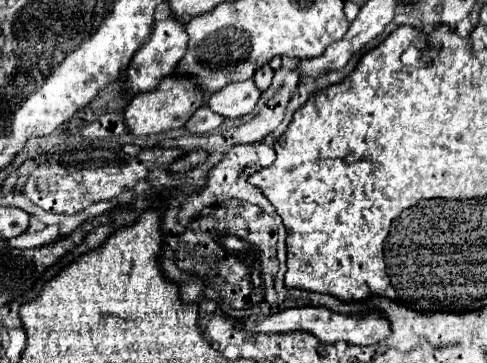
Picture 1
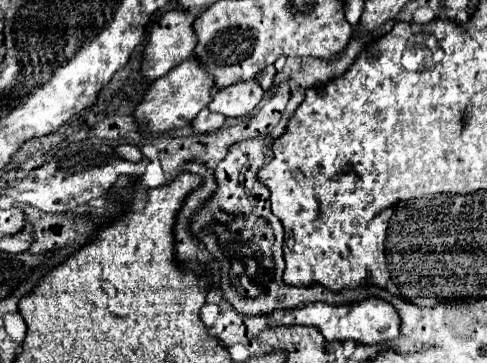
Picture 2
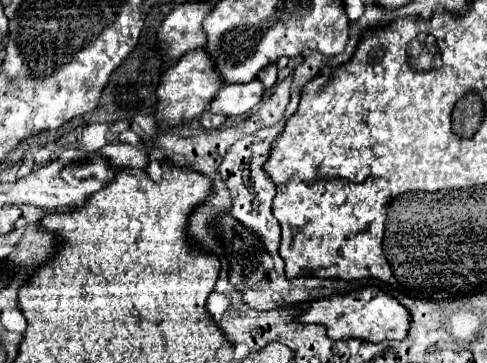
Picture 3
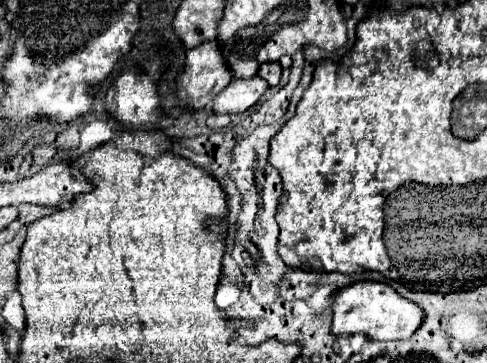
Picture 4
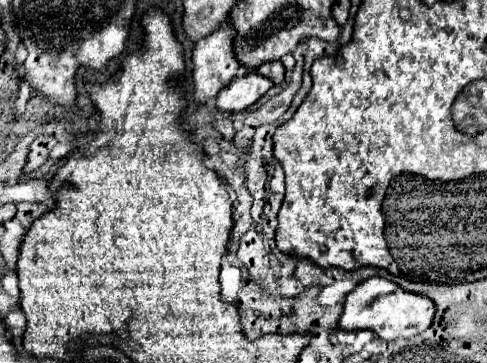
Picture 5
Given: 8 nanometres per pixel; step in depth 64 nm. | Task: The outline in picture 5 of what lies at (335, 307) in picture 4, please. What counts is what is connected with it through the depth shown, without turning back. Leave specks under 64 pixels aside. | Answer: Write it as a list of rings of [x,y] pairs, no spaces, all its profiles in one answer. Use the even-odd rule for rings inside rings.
[[[374,276],[360,282],[354,290],[350,290],[344,298],[344,308],[338,320],[338,330],[356,332],[356,330],[372,330],[382,340],[396,340],[396,338],[410,338],[428,328],[434,316],[434,304],[410,292],[400,290],[394,282]]]

